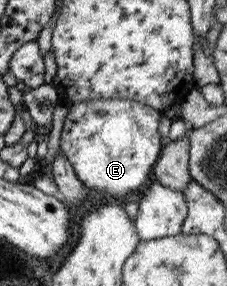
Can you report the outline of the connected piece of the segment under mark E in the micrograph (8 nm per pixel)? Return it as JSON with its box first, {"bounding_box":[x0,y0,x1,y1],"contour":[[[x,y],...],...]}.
{"bounding_box":[59,98,161,200],"contour":[[[127,98],[94,99],[70,105],[59,137],[59,149],[84,188],[103,199],[124,200],[144,190],[152,164],[161,151],[158,120],[161,112]]]}

